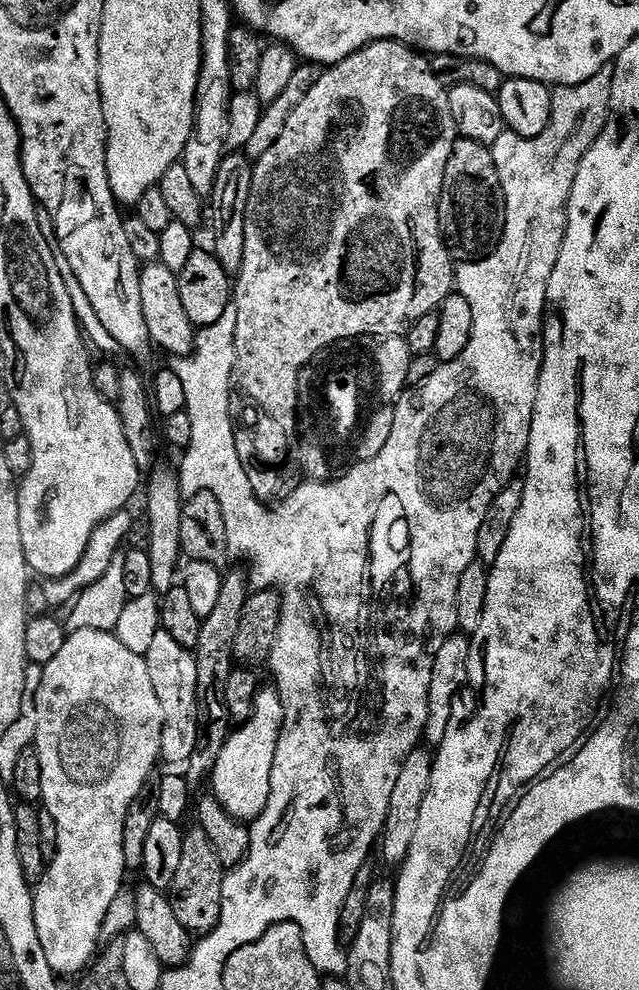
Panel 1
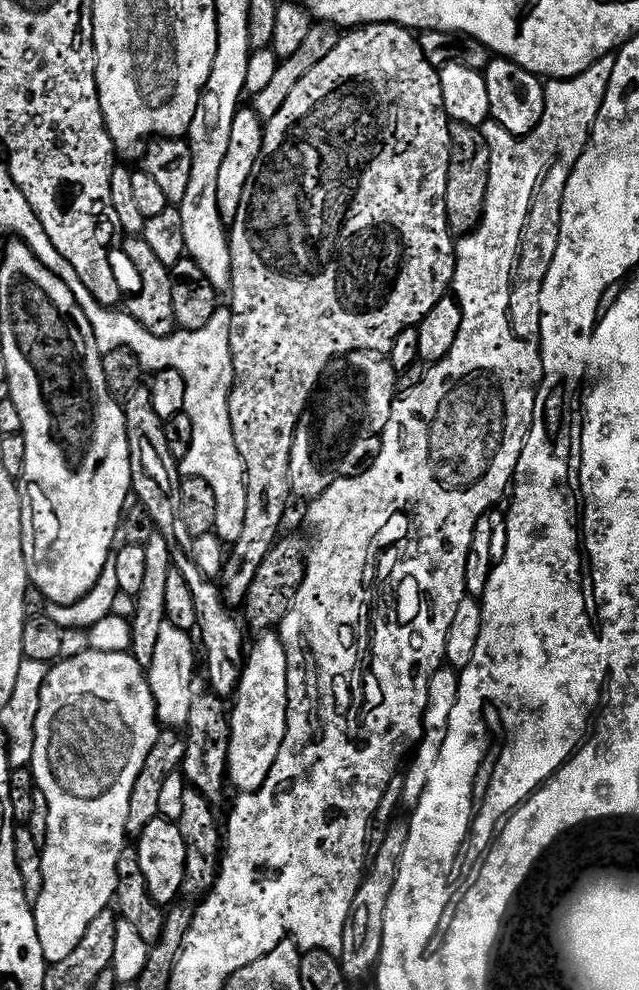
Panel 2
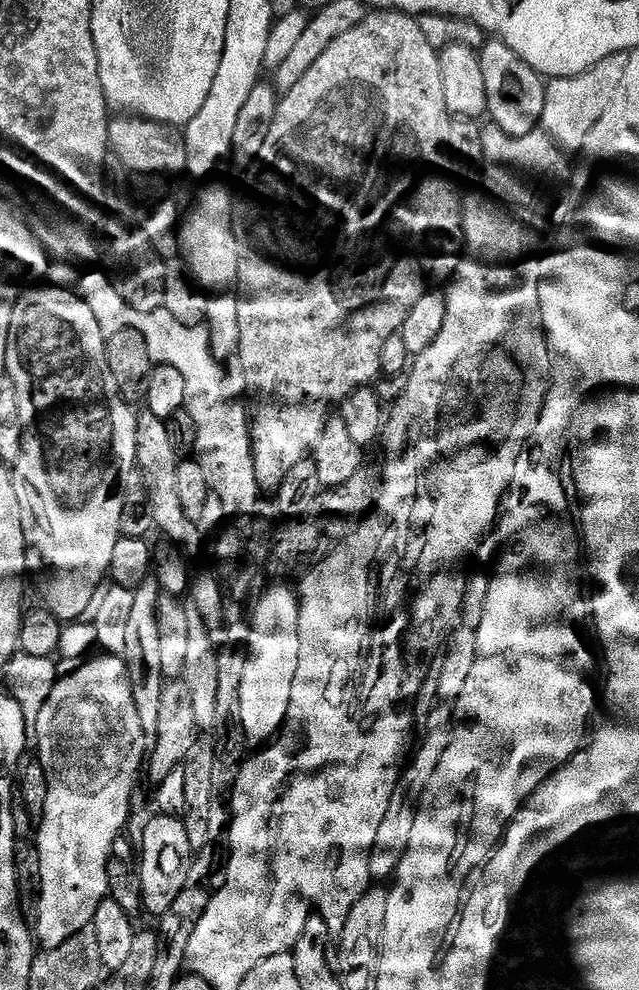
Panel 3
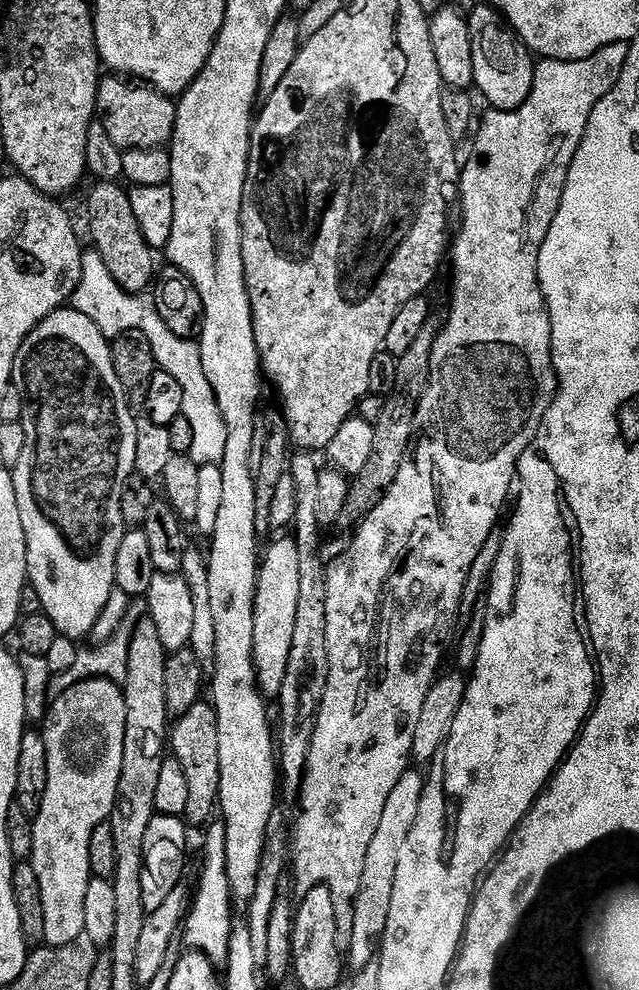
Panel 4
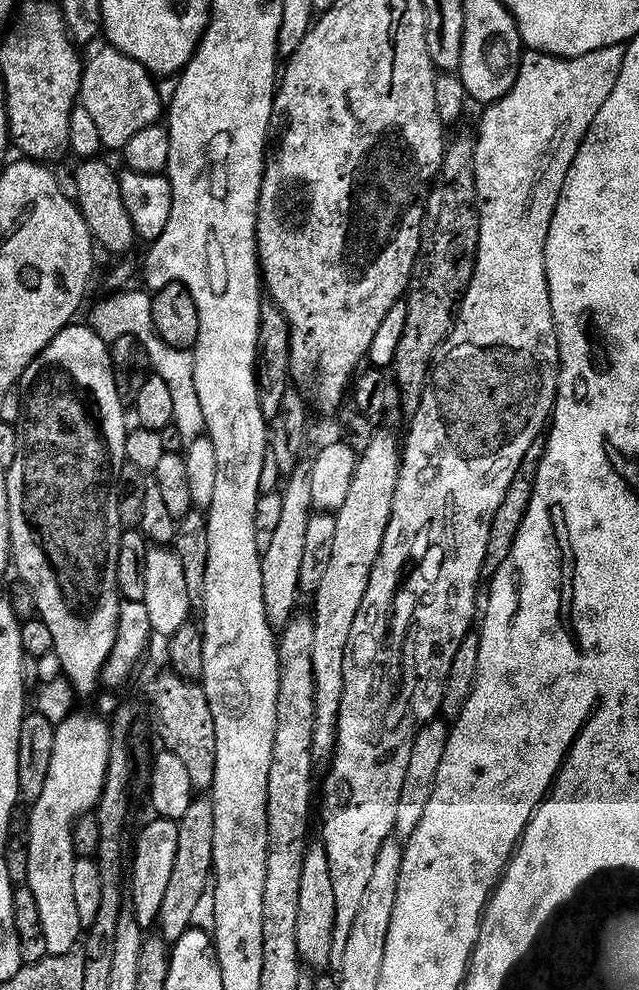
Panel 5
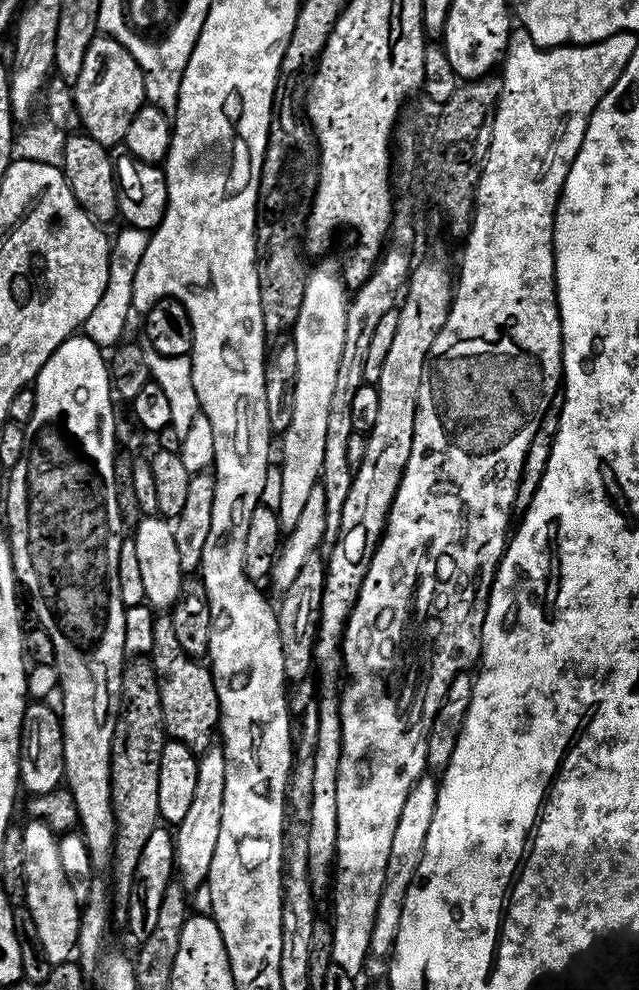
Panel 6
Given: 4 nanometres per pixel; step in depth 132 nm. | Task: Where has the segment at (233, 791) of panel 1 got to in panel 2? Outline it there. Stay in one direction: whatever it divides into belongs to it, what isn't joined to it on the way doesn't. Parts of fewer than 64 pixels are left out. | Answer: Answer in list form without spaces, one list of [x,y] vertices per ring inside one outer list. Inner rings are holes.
[[[275,631],[265,632],[255,637],[256,645],[251,645],[246,656],[244,673],[240,686],[236,689],[234,703],[230,708],[230,750],[228,751],[228,778],[231,787],[237,793],[256,792],[270,778],[270,770],[274,770],[274,762],[278,762],[278,750],[282,750],[282,742],[288,729],[288,659],[286,650],[279,635]]]

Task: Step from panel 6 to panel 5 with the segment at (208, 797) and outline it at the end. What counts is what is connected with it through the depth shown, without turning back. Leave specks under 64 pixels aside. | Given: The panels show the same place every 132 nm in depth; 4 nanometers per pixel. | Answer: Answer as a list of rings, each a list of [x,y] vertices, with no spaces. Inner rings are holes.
[[[193,799],[186,818],[179,820],[178,858],[174,861],[174,875],[162,901],[162,910],[158,921],[159,935],[169,942],[182,938],[193,927],[194,909],[202,902],[202,894],[210,890],[213,879],[212,859],[214,858],[214,806],[211,799]]]

